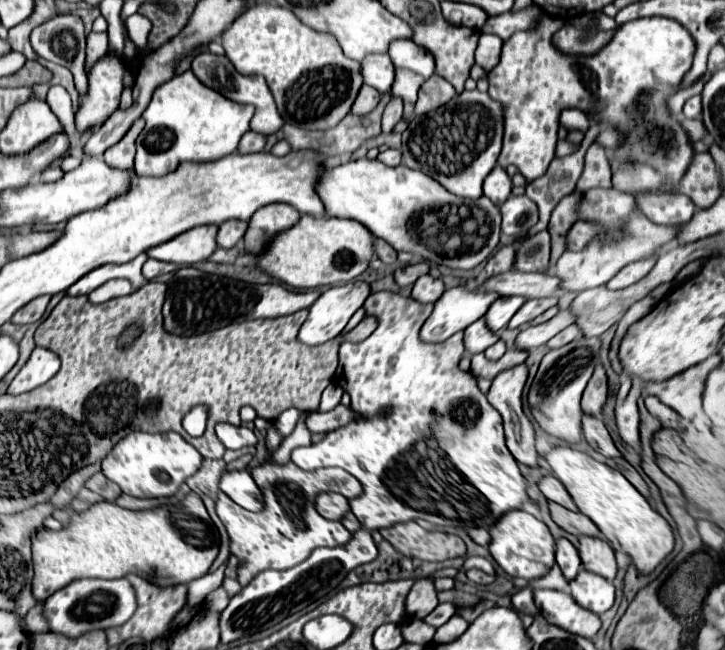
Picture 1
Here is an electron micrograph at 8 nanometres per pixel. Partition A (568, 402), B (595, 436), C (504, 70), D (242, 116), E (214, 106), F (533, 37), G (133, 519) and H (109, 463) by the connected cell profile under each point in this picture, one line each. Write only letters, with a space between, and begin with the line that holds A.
A
B
C F
D E
G
H

